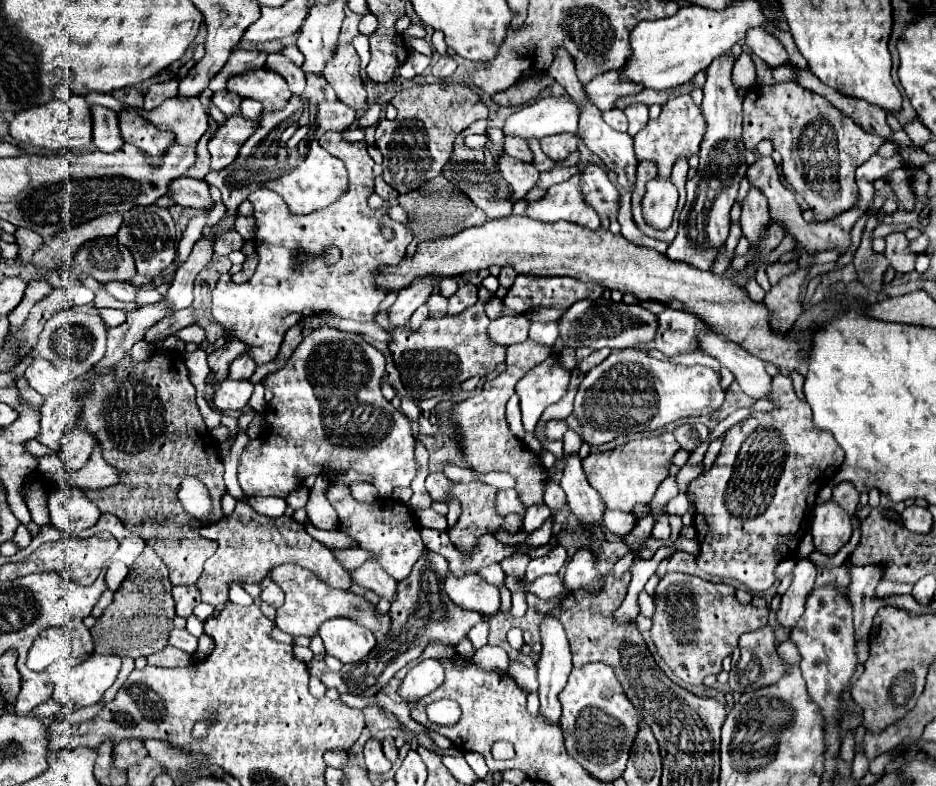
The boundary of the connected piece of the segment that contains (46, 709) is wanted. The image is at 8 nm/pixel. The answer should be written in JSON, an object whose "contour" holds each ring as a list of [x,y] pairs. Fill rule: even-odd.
{"contour":[[[49,698],[49,700],[45,700],[43,704],[39,704],[39,706],[33,710],[33,714],[35,714],[37,718],[53,718],[53,716],[59,714],[59,710],[61,710],[61,704],[59,704],[57,700]]]}

